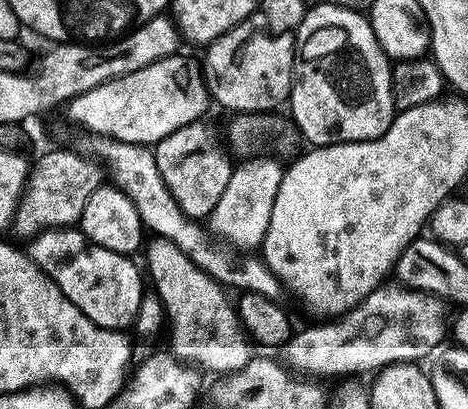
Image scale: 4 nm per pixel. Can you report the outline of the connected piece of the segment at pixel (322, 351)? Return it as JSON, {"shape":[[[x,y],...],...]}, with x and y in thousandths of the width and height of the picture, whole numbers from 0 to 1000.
{"shape":[[[855,697],[803,702],[765,751],[752,751],[718,785],[686,785],[679,800],[652,800],[618,826],[605,851],[607,885],[624,900],[677,917],[763,917],[769,907],[806,912],[833,888],[882,888],[900,883],[906,868],[923,870],[944,846],[942,824],[951,809],[942,785],[944,733],[932,721],[910,721],[902,711],[878,711]]]}

